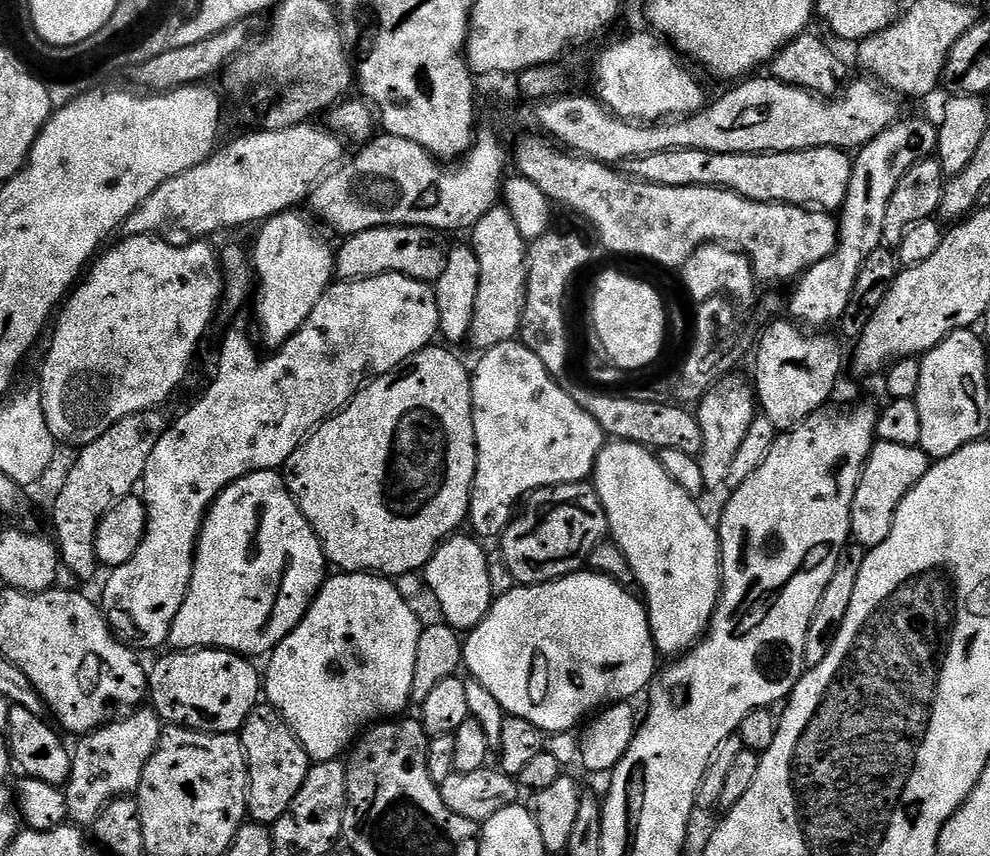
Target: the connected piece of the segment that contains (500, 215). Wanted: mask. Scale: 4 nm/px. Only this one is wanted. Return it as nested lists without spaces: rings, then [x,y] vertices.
[[[497,206],[491,208],[470,230],[470,247],[478,258],[478,298],[474,301],[473,322],[469,328],[467,339],[476,350],[493,348],[507,340],[517,339],[520,322],[524,319],[524,295],[528,285],[528,250],[522,234],[518,234],[518,226],[514,226],[514,218],[510,218],[508,208]]]

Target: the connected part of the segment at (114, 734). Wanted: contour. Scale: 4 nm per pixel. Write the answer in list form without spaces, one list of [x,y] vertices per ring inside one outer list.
[[[151,706],[129,711],[121,720],[105,722],[92,732],[83,733],[71,749],[70,778],[63,785],[68,820],[76,826],[91,826],[110,803],[139,792],[146,762],[158,746],[162,721]]]

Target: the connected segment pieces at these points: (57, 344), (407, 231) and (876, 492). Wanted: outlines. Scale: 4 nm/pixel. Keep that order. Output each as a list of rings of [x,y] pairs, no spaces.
[[[130,236],[119,242],[121,244],[114,245],[108,253],[105,251],[91,265],[90,271],[83,277],[82,283],[67,297],[66,303],[59,313],[60,321],[58,321],[59,316],[55,321],[55,324],[57,323],[56,333],[52,336],[52,345],[49,346],[48,353],[44,356],[44,369],[40,372],[38,389],[50,434],[61,445],[69,444],[72,450],[85,448],[90,442],[102,438],[102,434],[106,434],[106,430],[110,430],[110,426],[114,426],[114,422],[122,422],[122,418],[126,418],[130,414],[151,412],[164,406],[160,404],[166,403],[183,386],[184,379],[187,378],[188,371],[192,368],[192,359],[195,358],[196,351],[199,350],[200,343],[203,342],[204,335],[207,334],[208,327],[212,324],[212,319],[217,319],[218,316],[224,278],[220,270],[217,249],[214,250],[208,245],[211,243],[197,242],[189,244],[186,248],[176,248],[173,244],[167,244],[155,236]]]
[[[392,224],[388,228],[371,228],[362,230],[358,234],[347,237],[343,241],[341,248],[335,249],[336,270],[335,275],[341,281],[345,280],[365,280],[375,276],[385,276],[391,272],[402,274],[406,278],[423,280],[425,282],[435,282],[444,269],[444,257],[446,255],[446,244],[443,244],[441,233],[431,228],[411,228],[410,226],[398,226]]]
[[[876,442],[860,475],[858,486],[854,490],[854,502],[850,506],[851,539],[866,550],[882,546],[890,538],[898,506],[922,482],[928,473],[930,461],[928,455],[919,446],[897,446],[895,442]]]

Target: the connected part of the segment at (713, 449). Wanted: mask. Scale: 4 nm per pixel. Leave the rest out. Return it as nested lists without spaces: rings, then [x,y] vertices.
[[[729,374],[700,399],[695,409],[698,418],[698,426],[702,428],[702,450],[698,457],[702,466],[702,482],[705,489],[723,489],[726,485],[726,477],[730,465],[738,454],[742,441],[746,439],[746,430],[750,430],[750,422],[758,414],[758,401],[755,387],[748,384],[737,374]]]

